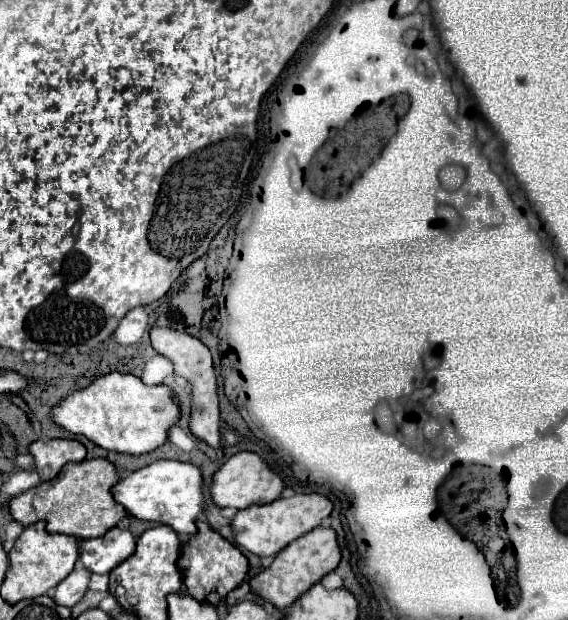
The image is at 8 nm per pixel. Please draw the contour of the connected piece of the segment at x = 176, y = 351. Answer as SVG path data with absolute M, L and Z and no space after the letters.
M153 327L151 329L151 343L155 351L165 355L167 359L173 361L175 373L189 379L193 383L193 409L191 409L191 431L197 435L201 441L205 441L211 447L217 447L219 443L219 397L217 397L217 377L215 377L215 365L213 357L207 345L203 345L197 337L185 333L185 331L175 331L175 329L161 329Z

